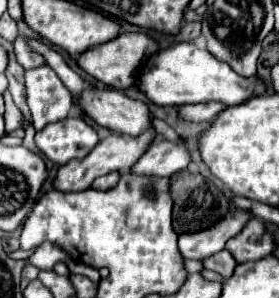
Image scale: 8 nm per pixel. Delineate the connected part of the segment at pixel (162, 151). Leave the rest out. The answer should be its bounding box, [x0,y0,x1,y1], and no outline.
[129,139,191,177]

